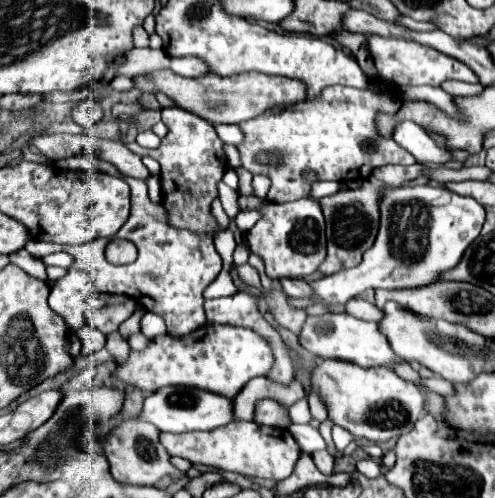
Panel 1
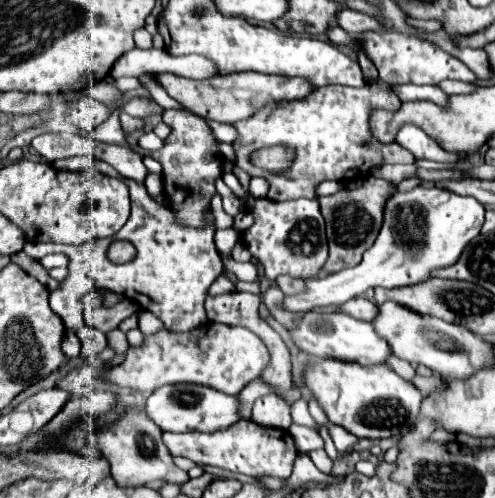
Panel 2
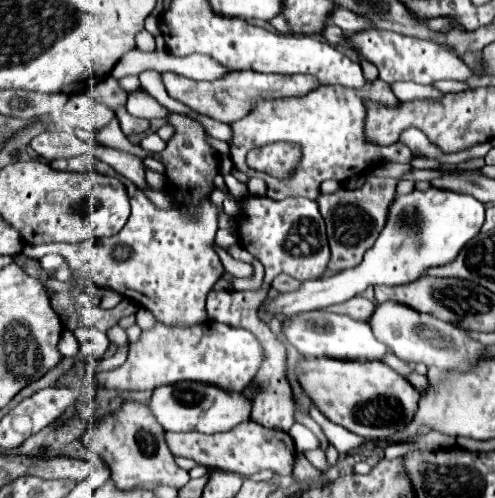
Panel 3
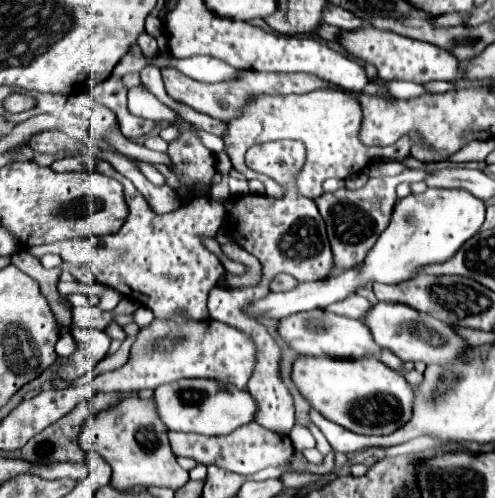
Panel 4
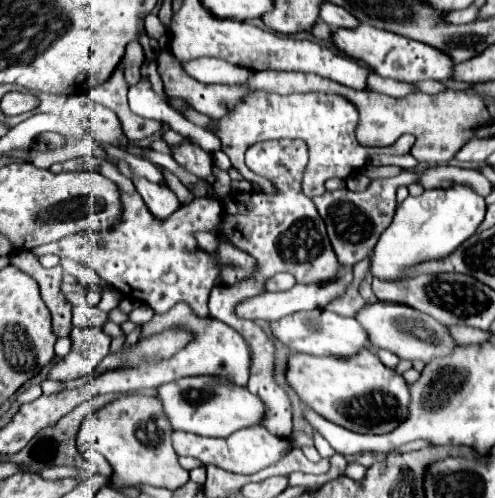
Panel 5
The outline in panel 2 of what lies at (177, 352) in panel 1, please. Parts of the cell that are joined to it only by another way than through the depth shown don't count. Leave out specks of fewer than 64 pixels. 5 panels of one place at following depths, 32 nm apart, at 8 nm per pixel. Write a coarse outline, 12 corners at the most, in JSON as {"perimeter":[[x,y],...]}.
{"perimeter":[[162,328],[102,380],[240,394],[268,364],[250,330]]}

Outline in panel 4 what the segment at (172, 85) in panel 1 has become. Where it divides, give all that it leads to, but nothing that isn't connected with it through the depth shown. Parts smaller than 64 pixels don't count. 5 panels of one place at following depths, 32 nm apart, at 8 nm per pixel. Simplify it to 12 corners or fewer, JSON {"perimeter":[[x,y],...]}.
{"perimeter":[[162,68],[170,98],[230,120],[260,90],[306,94],[336,84],[312,74],[246,72],[204,84]]}

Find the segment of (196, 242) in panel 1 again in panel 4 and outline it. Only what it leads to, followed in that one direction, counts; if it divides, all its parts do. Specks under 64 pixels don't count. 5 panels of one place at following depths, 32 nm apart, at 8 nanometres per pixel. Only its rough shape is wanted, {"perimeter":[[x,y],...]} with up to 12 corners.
{"perimeter":[[128,178],[108,236],[40,246],[158,318],[208,318],[218,258],[200,238],[223,204],[200,196],[160,216]]}

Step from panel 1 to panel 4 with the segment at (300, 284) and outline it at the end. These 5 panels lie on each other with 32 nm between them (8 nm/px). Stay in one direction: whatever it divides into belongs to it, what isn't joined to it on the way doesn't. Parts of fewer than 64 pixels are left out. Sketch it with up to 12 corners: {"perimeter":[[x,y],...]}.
{"perimeter":[[288,274],[270,282],[270,292],[292,290],[298,282]]}

